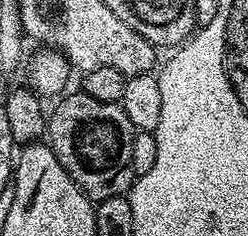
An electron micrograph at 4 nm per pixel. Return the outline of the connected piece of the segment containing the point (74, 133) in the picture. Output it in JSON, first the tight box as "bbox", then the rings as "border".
{"bbox":[45,91,136,203],"border":[[[81,91],[69,93],[57,102],[59,105],[54,110],[49,110],[45,136],[48,138],[50,150],[54,152],[56,159],[60,159],[64,171],[72,175],[74,182],[86,192],[91,201],[99,203],[112,196],[129,194],[130,187],[136,180],[132,167],[132,139],[136,130],[132,119],[124,115],[121,104],[100,103],[100,99],[92,99],[92,95]]]}

